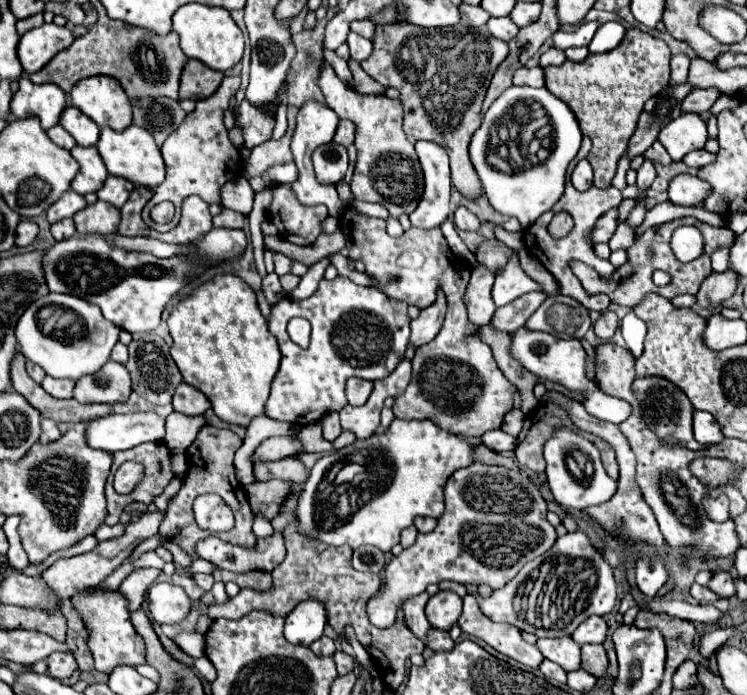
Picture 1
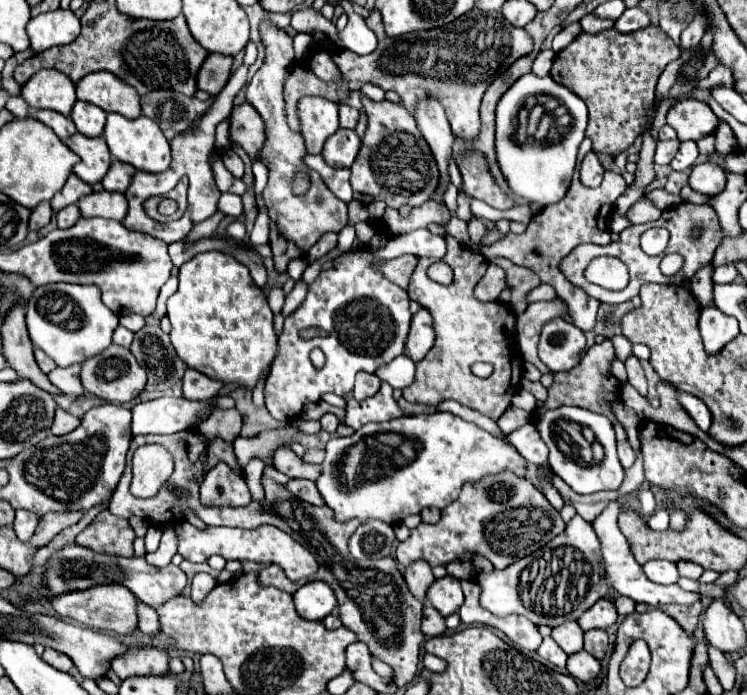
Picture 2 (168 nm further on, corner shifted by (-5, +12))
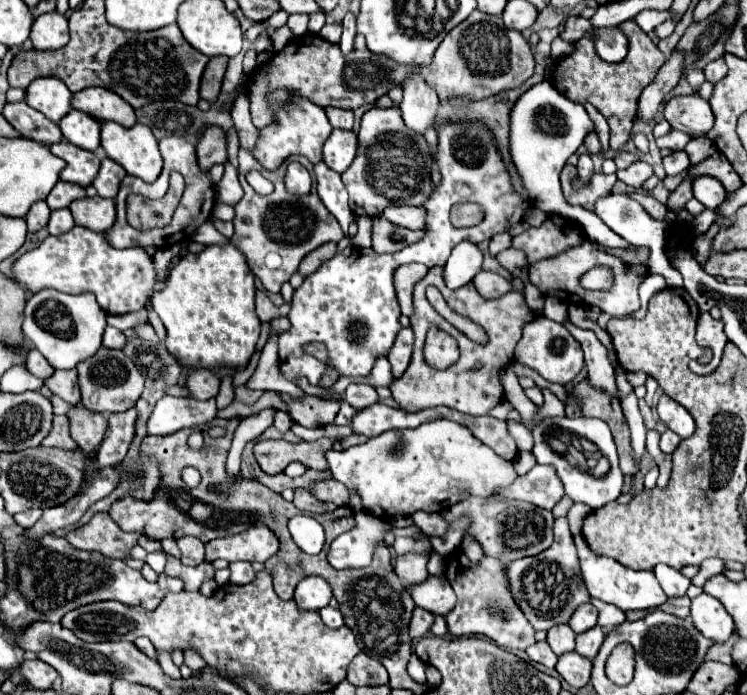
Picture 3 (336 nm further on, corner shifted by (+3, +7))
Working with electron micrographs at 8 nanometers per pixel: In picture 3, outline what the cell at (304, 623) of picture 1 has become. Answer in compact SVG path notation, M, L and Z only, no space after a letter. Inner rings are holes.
M306 577L298 583L294 601L300 611L320 611L324 609L332 599L330 585L322 577Z

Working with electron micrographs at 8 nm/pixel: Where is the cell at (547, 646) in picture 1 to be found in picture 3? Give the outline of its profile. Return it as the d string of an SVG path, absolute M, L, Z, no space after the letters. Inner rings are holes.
M556 625L548 631L548 645L556 655L564 655L574 651L574 637L576 633L570 629L570 625Z

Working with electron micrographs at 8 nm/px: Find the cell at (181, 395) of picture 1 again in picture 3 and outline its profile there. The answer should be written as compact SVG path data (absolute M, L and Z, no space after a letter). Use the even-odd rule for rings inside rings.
M196 369L196 371L192 371L192 373L188 375L188 379L186 379L186 389L190 391L190 397L192 397L192 399L206 401L206 399L218 395L220 379L218 379L212 371Z

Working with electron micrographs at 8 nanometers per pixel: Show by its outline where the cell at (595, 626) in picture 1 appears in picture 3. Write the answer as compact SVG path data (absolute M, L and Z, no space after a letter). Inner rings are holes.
M592 603L580 605L576 609L576 613L572 615L572 619L570 619L568 625L572 627L574 633L584 633L584 631L596 627L598 625L598 611L596 611L596 607Z

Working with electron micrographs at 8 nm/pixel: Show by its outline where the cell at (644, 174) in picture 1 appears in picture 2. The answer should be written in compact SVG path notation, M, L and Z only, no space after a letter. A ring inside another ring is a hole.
M664 140L664 142L658 142L658 148L656 148L656 156L654 156L654 162L656 164L670 164L674 154L678 152L678 146L680 146L680 140Z

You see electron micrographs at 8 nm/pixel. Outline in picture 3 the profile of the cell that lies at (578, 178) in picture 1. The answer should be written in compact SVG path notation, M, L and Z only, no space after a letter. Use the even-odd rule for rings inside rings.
M588 153L580 155L576 169L578 169L578 177L580 177L580 181L588 181L588 179L594 175L594 165L592 165L592 159L590 159Z

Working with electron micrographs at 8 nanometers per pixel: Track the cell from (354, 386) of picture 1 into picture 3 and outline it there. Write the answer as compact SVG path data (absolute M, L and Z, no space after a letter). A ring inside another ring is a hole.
M350 383L346 389L346 401L354 409L364 409L378 401L378 393L374 387L370 387L366 383Z

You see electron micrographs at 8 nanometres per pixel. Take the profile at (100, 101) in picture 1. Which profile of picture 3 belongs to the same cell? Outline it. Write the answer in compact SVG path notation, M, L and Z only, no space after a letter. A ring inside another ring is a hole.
M88 87L80 93L74 93L72 107L92 115L98 121L114 121L122 127L132 127L136 123L134 109L120 95L104 87Z

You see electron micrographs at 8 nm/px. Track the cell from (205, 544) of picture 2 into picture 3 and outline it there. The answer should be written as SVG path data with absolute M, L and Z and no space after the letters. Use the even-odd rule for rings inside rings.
M254 525L240 535L218 537L206 543L204 561L212 563L214 559L226 561L258 561L264 563L272 555L278 553L280 542L278 537L264 525Z

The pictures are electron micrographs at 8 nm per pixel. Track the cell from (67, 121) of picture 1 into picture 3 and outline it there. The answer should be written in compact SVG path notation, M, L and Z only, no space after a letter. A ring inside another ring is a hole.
M70 109L60 121L60 129L70 143L76 143L82 149L96 151L100 145L100 123L86 113Z

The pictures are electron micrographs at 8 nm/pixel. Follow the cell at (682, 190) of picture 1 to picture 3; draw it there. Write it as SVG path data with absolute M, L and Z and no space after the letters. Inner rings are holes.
M700 175L692 181L692 193L708 209L716 209L726 197L724 185L716 177L708 177L708 175Z

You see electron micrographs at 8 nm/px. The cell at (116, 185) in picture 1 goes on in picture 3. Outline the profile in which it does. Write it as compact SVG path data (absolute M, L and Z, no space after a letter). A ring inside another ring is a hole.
M102 159L102 167L100 167L100 173L96 175L94 179L94 187L98 191L100 197L116 197L118 193L118 187L120 187L120 181L126 177L126 171L112 159Z

